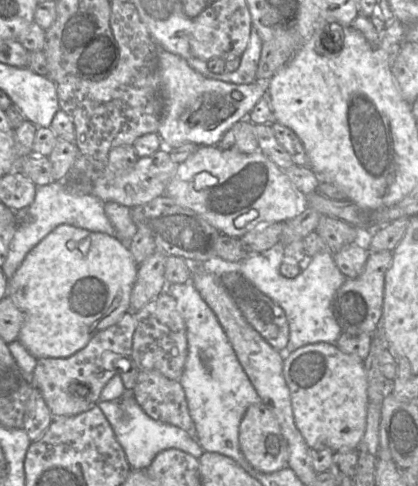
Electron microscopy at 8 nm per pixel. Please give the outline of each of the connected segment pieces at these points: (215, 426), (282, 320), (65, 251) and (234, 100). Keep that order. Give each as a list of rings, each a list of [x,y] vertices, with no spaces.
[[[167,284],[163,293],[175,299],[186,327],[187,358],[178,381],[185,392],[189,414],[195,424],[196,440],[205,452],[228,456],[246,470],[249,462],[240,449],[239,426],[247,408],[262,402],[261,398],[238,361],[216,315],[193,284]]]
[[[238,271],[219,276],[247,322],[276,351],[286,347],[289,325],[283,309]]]
[[[62,224],[49,233],[24,258],[8,282],[7,295],[22,311],[24,322],[18,339],[37,360],[67,358],[83,349],[95,333],[114,325],[130,310],[130,294],[138,271],[128,243],[117,236]]]
[[[157,47],[161,73],[163,114],[158,128],[162,148],[175,148],[185,143],[214,146],[238,121],[248,117],[257,102],[267,93],[268,81],[250,84],[227,83],[206,78],[177,54]]]

